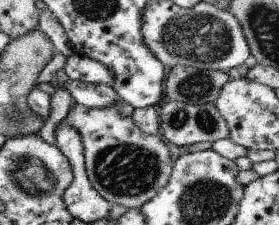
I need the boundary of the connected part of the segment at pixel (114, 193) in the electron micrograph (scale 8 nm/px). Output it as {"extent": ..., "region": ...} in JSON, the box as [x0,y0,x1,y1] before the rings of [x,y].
{"extent":[62,103,174,209],"region":[[[74,103],[62,122],[73,125],[82,136],[85,168],[92,187],[112,206],[121,205],[127,209],[140,209],[154,197],[167,183],[173,170],[174,162],[164,139],[140,131],[131,116],[123,116],[117,104],[109,108],[87,108]]]}

